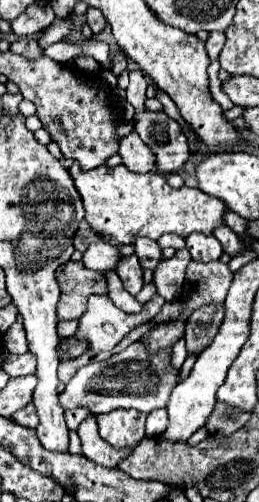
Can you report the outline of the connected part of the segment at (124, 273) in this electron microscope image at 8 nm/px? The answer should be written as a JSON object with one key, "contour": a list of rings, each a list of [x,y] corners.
{"contour":[[[136,256],[122,258],[120,264],[118,264],[118,268],[116,268],[116,272],[118,272],[124,288],[126,288],[132,296],[136,296],[136,294],[142,290],[142,286],[144,286],[142,266],[140,266],[140,262],[138,262]]]}

